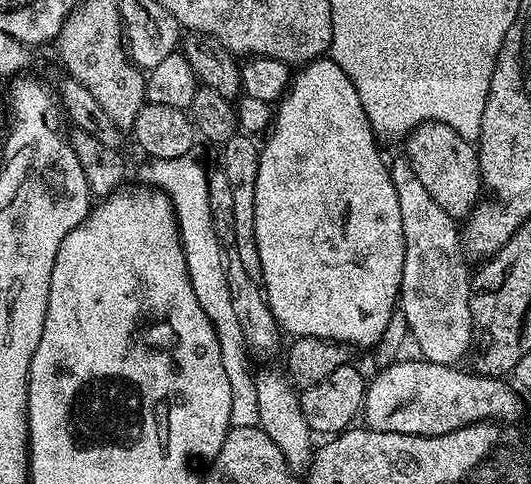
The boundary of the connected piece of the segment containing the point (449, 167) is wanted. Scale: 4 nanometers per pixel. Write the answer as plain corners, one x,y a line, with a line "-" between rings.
424,121
404,141
404,156
411,163
415,175
419,175
423,188
429,192
431,199
435,199
435,203
439,203
439,207
443,207
443,211
447,211
451,218
468,217
483,197
476,144
463,139
459,131
442,121

